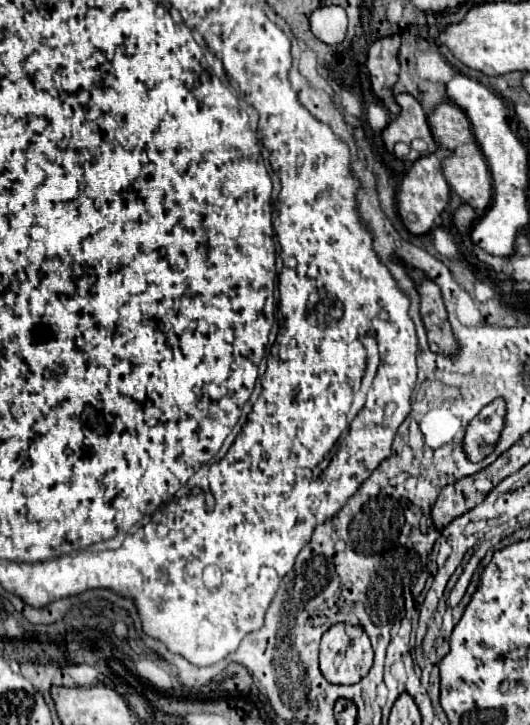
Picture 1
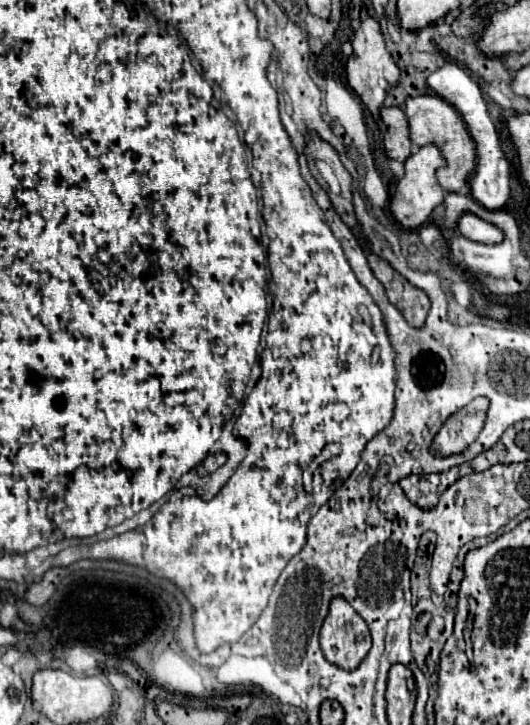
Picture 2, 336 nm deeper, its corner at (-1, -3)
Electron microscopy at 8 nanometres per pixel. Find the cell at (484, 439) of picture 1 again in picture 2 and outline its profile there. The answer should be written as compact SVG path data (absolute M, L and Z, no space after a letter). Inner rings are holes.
M476 397L458 413L450 415L442 425L440 433L434 437L430 451L442 457L464 453L466 447L474 443L480 431L484 429L488 405L490 401L486 397Z

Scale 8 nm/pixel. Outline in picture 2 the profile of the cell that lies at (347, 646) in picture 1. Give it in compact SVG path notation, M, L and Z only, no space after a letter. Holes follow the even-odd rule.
M336 597L330 605L330 613L324 619L324 625L322 625L322 631L320 631L320 647L322 647L324 657L332 665L346 669L346 671L358 669L360 663L366 659L370 647L372 647L370 629L366 625L366 621L342 597Z

